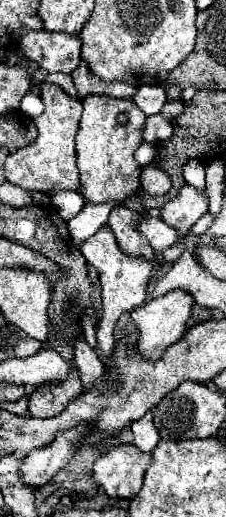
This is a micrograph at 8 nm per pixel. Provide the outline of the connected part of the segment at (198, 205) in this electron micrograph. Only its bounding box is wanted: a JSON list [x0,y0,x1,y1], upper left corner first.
[148,185,208,235]

